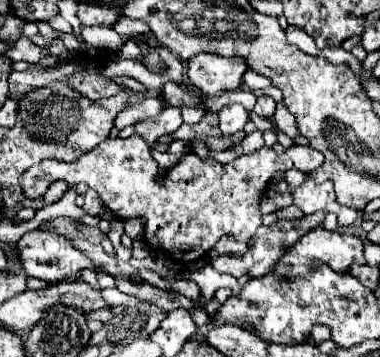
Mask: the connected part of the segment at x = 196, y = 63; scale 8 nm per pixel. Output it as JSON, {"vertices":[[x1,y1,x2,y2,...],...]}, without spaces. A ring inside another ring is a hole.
{"vertices":[[199,54,189,58,189,78,205,94,215,96,221,92,237,90,243,82,243,74,249,70,245,60,223,58,217,54]]}

